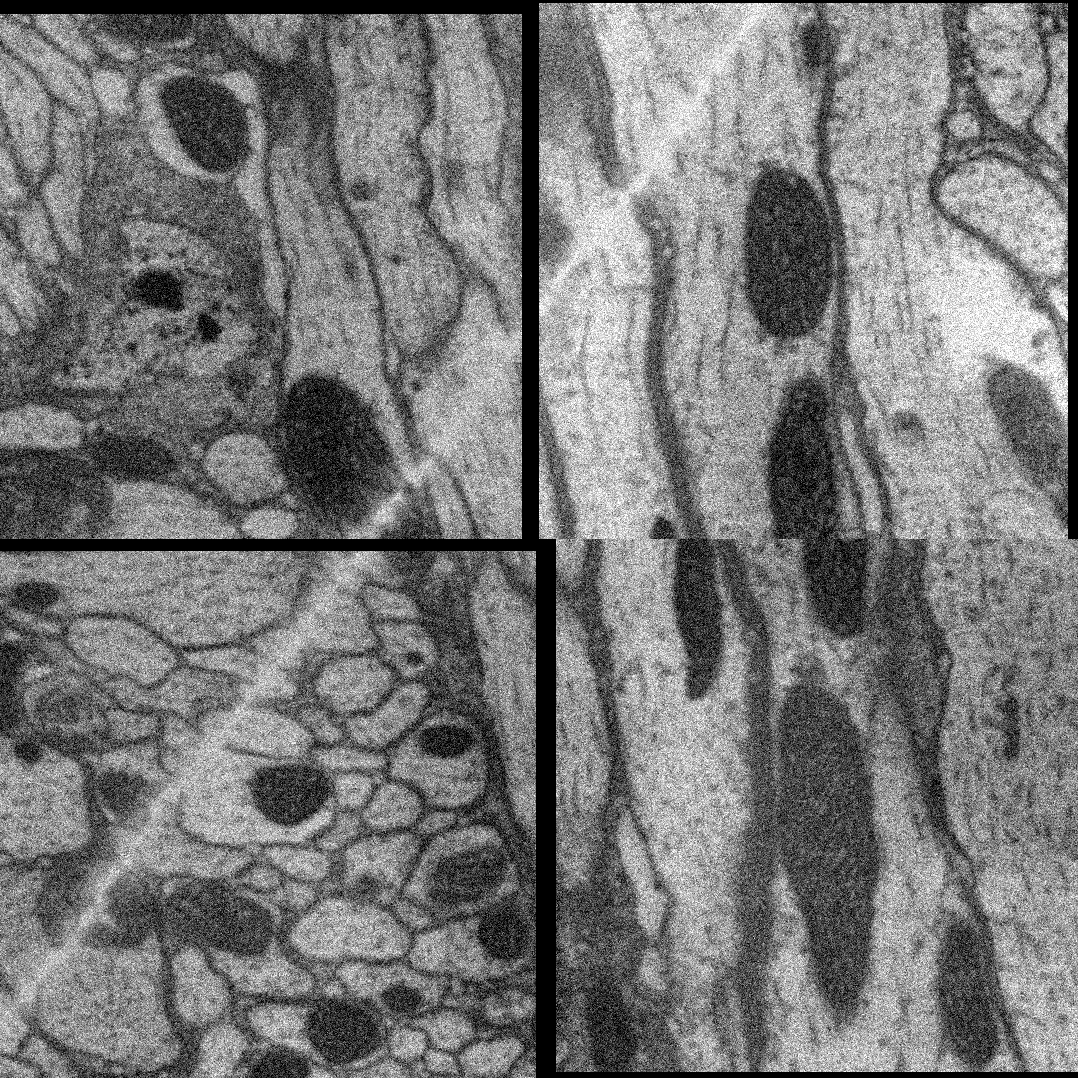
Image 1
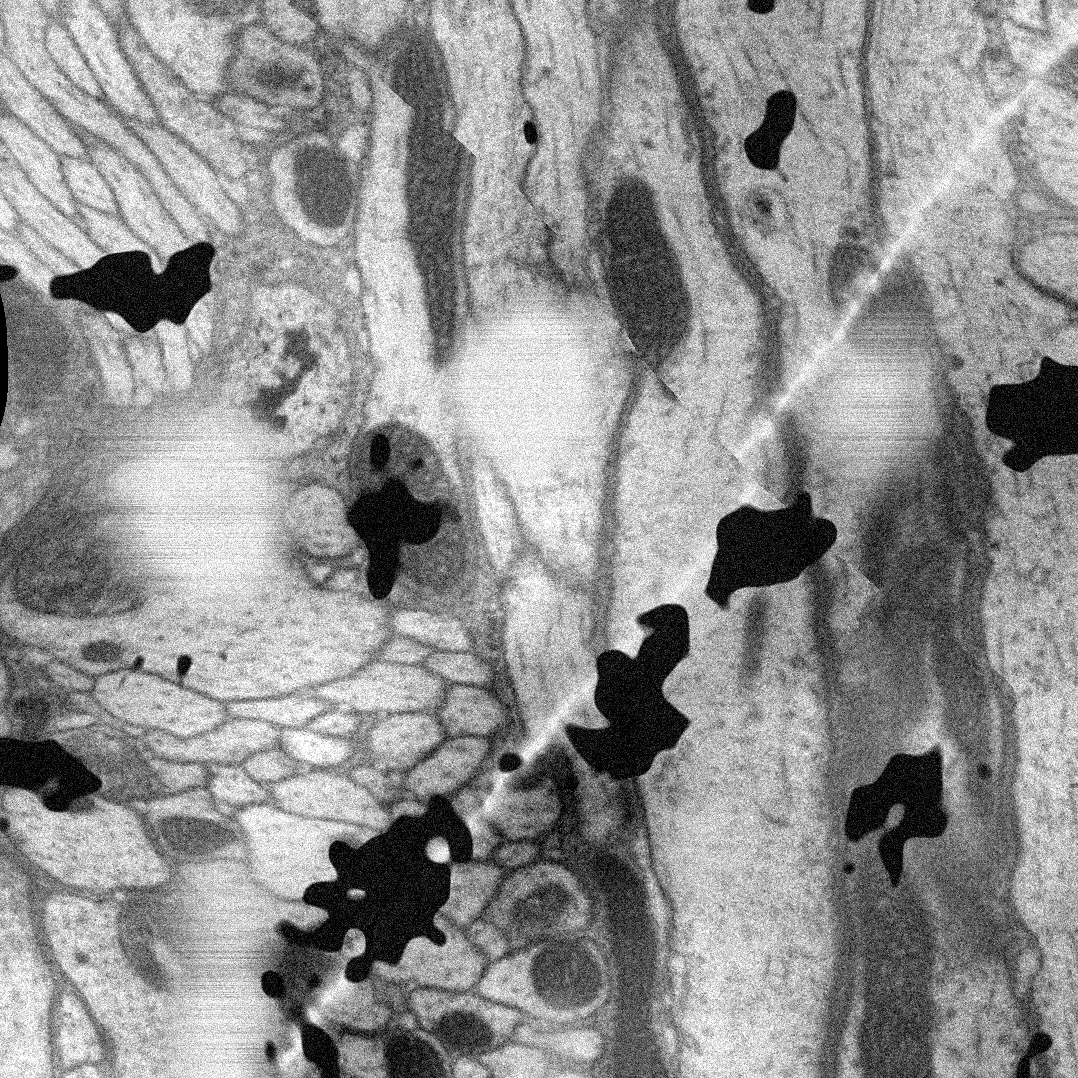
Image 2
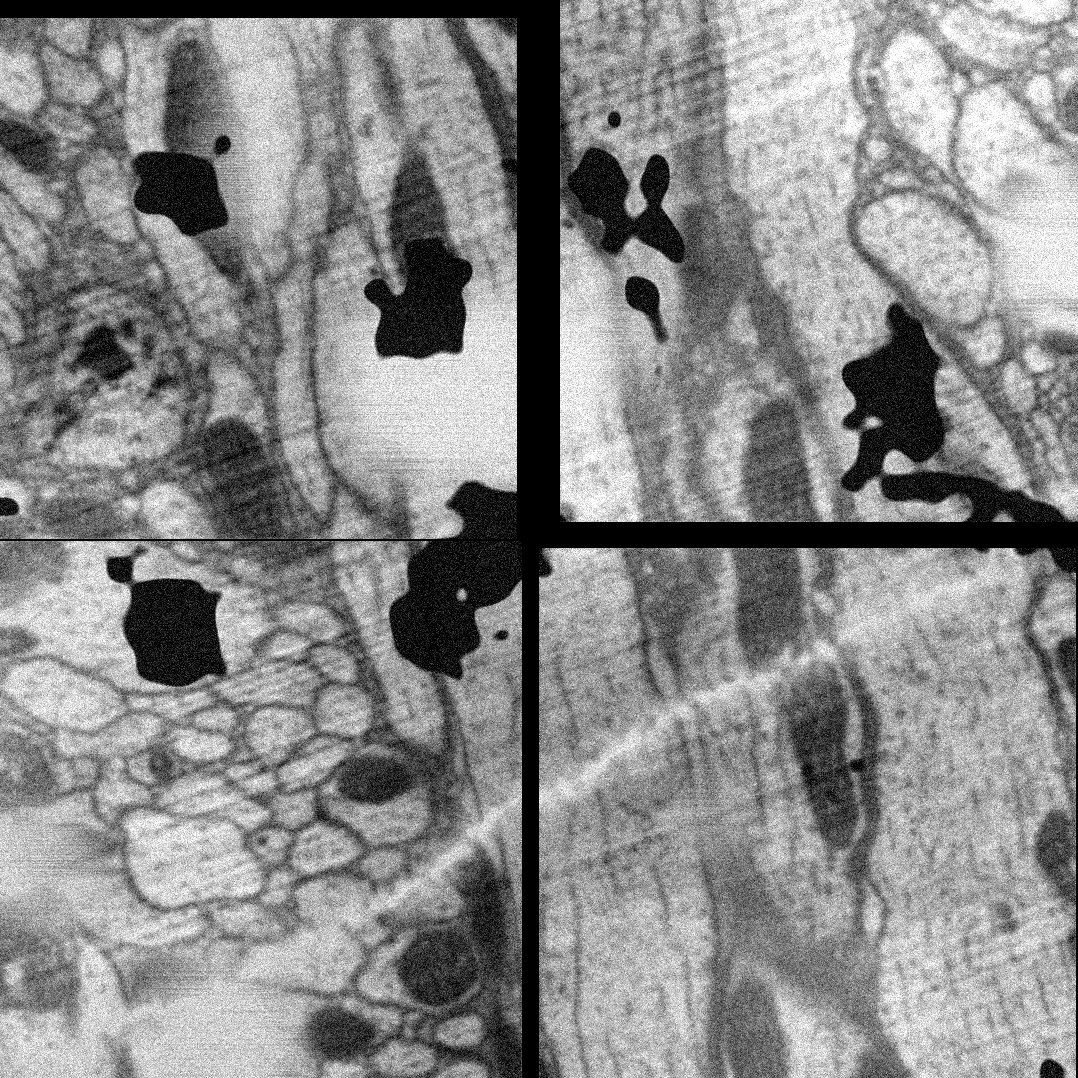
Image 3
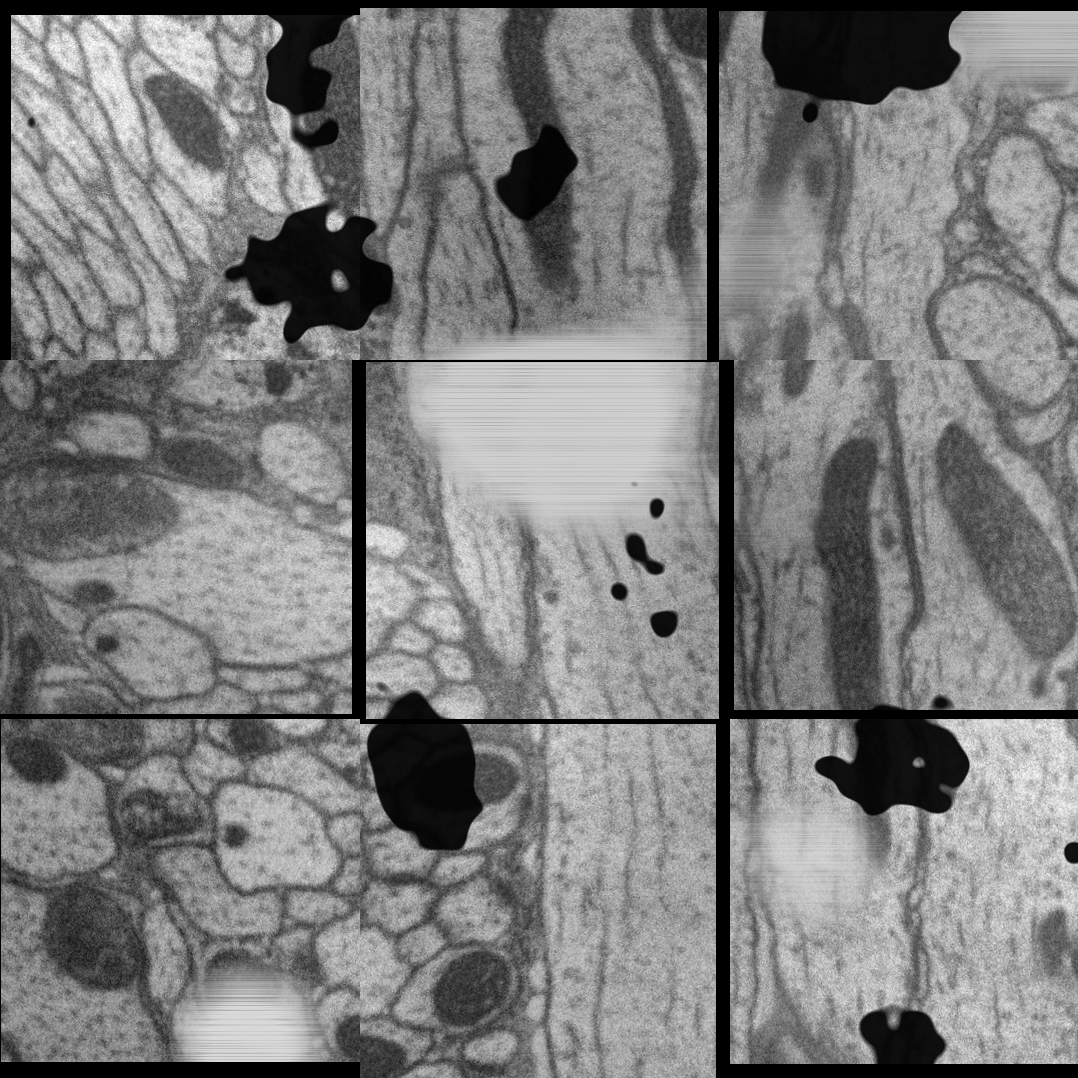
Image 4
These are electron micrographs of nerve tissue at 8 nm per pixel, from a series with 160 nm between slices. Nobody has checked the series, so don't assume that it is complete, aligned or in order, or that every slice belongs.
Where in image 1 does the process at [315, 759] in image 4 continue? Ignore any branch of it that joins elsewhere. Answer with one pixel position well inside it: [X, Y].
[270, 733]

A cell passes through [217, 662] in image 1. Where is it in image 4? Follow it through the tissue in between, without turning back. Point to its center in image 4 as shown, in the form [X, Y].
[274, 680]

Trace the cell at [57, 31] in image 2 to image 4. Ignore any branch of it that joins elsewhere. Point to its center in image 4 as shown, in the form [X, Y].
[61, 46]

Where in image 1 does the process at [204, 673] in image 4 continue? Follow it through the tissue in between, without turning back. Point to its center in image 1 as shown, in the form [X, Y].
[118, 647]

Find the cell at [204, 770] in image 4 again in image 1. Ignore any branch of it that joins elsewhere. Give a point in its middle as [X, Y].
[180, 742]

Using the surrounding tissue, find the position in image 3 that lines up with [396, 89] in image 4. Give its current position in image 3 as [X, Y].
[280, 104]

